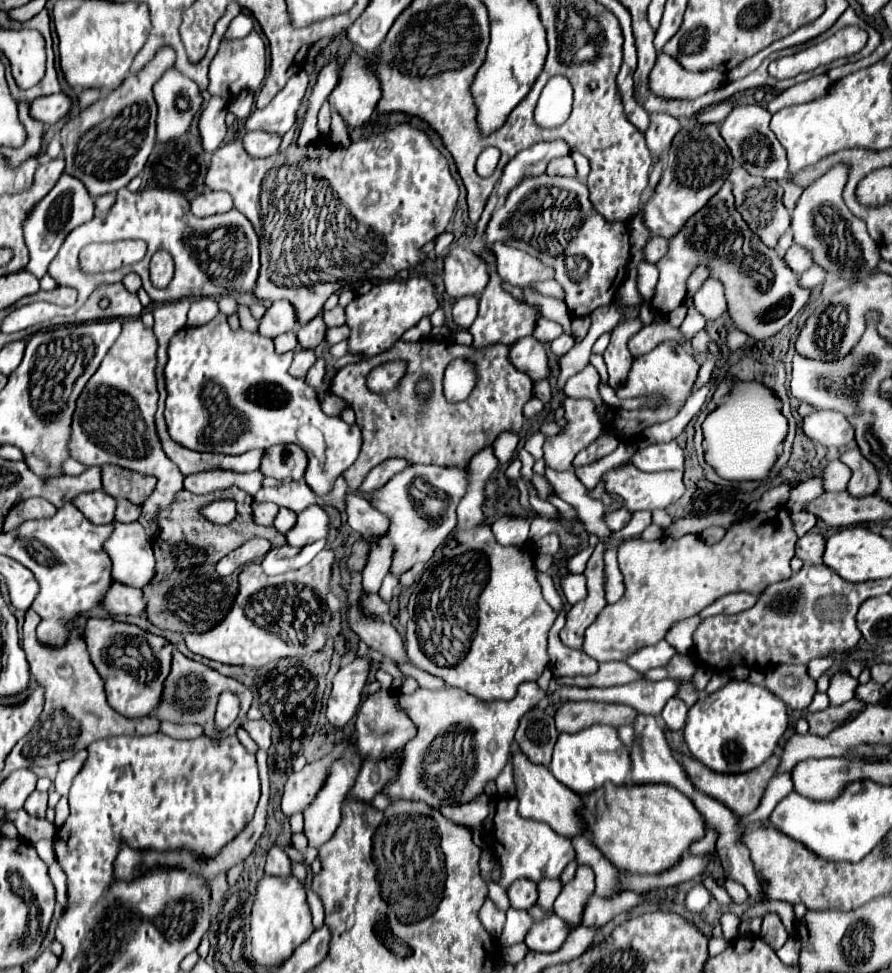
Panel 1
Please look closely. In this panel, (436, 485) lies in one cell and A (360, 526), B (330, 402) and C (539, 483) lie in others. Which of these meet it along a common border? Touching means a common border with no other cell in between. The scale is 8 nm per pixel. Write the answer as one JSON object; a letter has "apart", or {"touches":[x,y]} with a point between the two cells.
{"A":{"touches":[380,513]},"B":"apart","C":"apart"}

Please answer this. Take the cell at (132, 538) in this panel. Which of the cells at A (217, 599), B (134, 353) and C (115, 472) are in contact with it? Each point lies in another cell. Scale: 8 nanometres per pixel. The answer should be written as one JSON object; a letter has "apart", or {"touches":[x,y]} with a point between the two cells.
{"A":{"touches":[154,563]},"B":{"touches":[144,529]},"C":"apart"}

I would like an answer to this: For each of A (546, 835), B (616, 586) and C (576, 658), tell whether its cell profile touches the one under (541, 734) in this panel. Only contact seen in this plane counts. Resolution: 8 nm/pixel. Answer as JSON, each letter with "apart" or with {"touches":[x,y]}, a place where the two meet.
{"A":"apart","B":"apart","C":"apart"}

